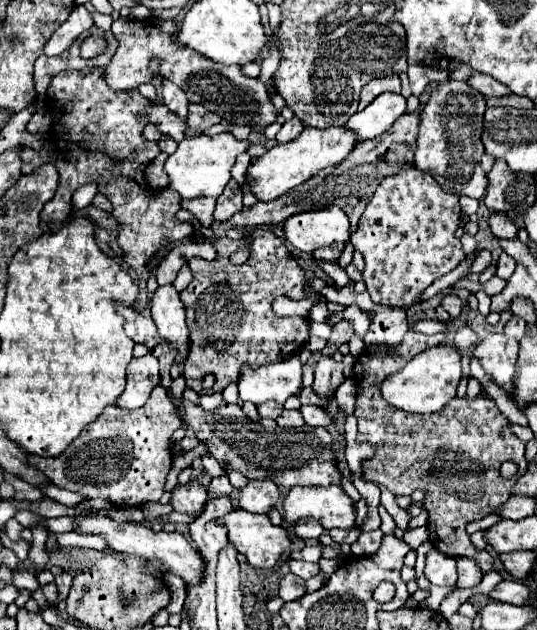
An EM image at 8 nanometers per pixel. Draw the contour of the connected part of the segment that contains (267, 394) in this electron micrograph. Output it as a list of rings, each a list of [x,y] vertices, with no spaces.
[[[298,355],[286,357],[286,361],[262,365],[256,371],[252,371],[250,367],[242,367],[242,375],[238,381],[240,399],[252,401],[256,405],[268,399],[284,405],[286,399],[298,395],[300,389],[302,389],[302,367]]]

